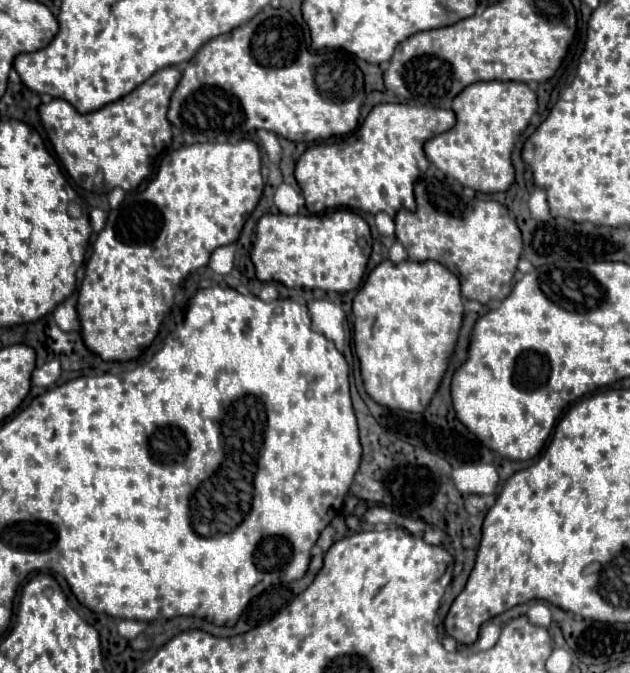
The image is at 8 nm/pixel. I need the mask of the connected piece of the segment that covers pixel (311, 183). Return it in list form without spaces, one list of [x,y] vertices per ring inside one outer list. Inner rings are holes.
[[[382,103],[376,105],[362,127],[354,131],[352,135],[326,143],[326,145],[314,145],[304,151],[304,155],[296,163],[294,177],[302,189],[302,195],[306,199],[306,209],[310,213],[320,213],[324,209],[332,207],[348,207],[348,209],[358,209],[358,211],[368,211],[368,213],[388,213],[394,217],[400,209],[414,211],[416,201],[414,201],[414,185],[420,181],[428,167],[430,161],[424,155],[424,143],[432,139],[438,133],[450,131],[456,123],[454,111],[444,111],[444,109],[432,109],[432,107],[408,107],[402,103]]]

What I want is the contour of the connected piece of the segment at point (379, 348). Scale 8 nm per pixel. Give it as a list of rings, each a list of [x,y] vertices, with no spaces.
[[[382,261],[374,267],[354,297],[354,347],[360,359],[360,371],[366,393],[388,409],[422,413],[430,405],[442,377],[450,365],[452,351],[458,343],[458,333],[464,319],[464,303],[460,281],[454,273],[436,261]]]

